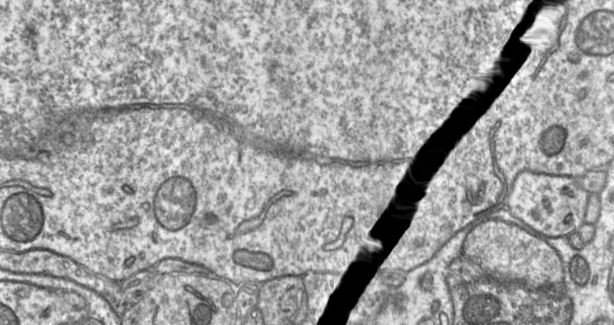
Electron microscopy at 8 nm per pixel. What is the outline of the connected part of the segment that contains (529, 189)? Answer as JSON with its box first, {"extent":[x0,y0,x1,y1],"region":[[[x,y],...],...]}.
{"extent":[505,172,590,237],"region":[[[520,172],[505,200],[505,208],[534,230],[548,237],[568,237],[585,223],[585,213],[590,193],[584,190],[576,178]]]}

